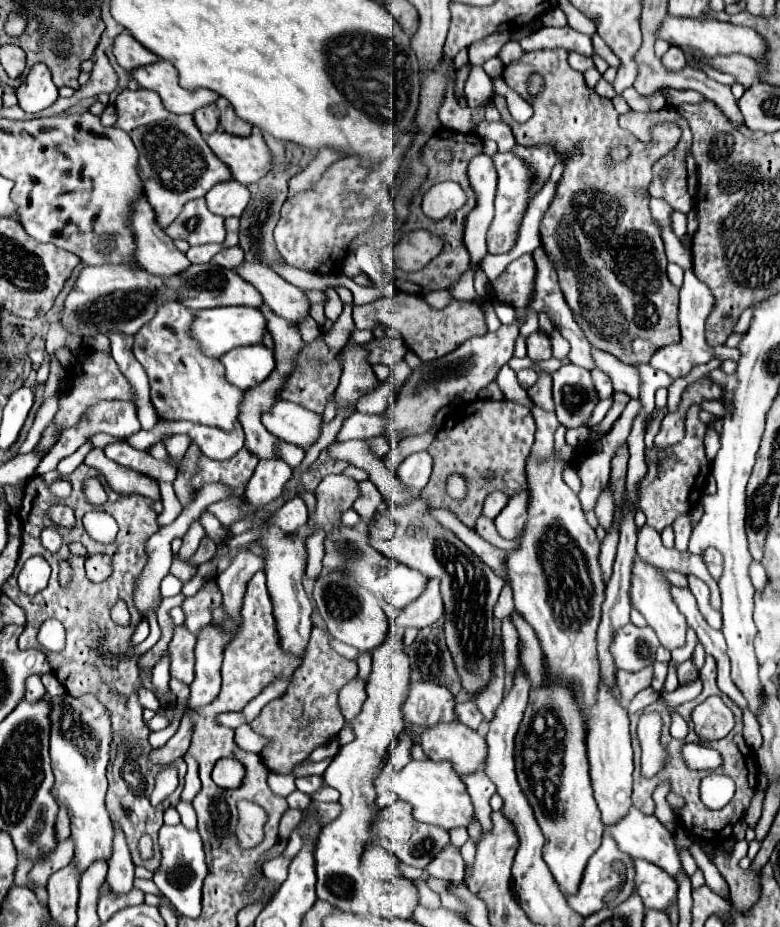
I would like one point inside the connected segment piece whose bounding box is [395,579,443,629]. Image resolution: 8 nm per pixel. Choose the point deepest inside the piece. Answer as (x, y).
(428, 609)

